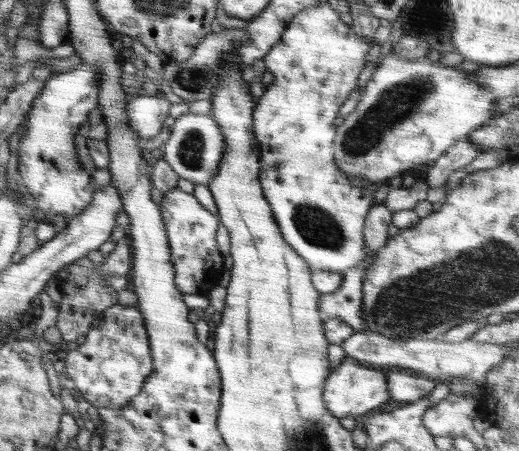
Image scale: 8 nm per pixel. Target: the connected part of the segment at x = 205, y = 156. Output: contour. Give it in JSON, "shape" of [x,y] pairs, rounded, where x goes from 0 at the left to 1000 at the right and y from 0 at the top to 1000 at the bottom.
{"shape":[[[364,248],[343,257],[328,288],[314,339],[318,357],[347,395],[376,404],[376,410],[403,410],[418,386],[426,346],[434,346],[432,306],[410,259]]]}

